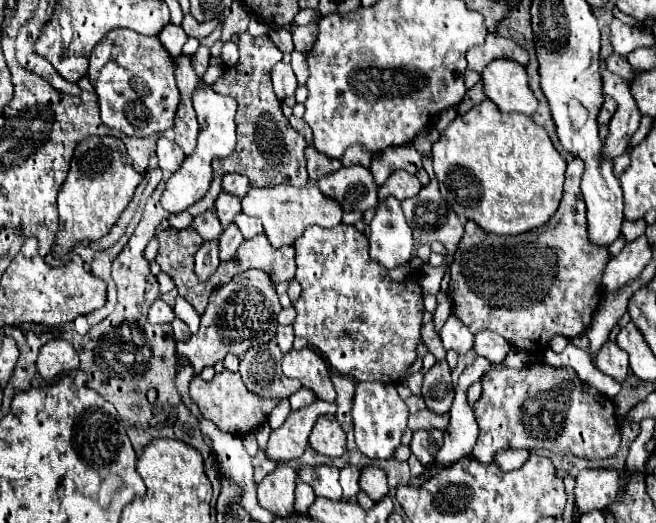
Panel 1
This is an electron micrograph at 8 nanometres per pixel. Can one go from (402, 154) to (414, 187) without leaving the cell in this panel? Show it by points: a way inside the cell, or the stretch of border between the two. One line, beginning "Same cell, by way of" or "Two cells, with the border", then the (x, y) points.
Two cells, with the border (379, 186), (382, 186), (386, 182), (386, 179), (388, 179), (388, 177), (397, 170), (404, 170), (408, 173), (416, 174)

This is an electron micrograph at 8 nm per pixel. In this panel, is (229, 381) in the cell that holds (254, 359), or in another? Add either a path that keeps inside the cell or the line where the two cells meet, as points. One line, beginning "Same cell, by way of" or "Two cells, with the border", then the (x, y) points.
Two cells, with the border (239, 372), (242, 376), (242, 381), (244, 382), (244, 385), (246, 385), (246, 387), (252, 393), (255, 393), (260, 397), (280, 398), (281, 400)

